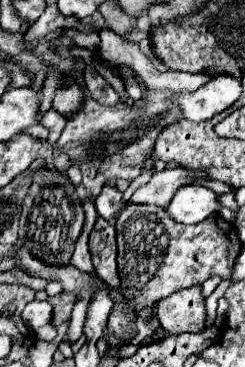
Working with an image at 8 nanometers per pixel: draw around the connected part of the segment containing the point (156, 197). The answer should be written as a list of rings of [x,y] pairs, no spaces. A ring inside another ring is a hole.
[[[184,167],[180,169],[164,169],[152,175],[152,179],[138,187],[132,197],[130,203],[152,203],[152,205],[160,205],[166,207],[172,199],[172,193],[176,193],[176,189],[180,185],[190,183],[192,177],[204,177],[204,173],[196,173],[196,171],[188,171]]]

